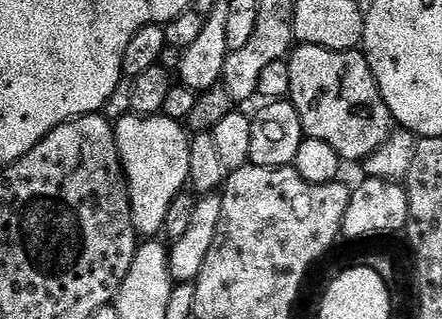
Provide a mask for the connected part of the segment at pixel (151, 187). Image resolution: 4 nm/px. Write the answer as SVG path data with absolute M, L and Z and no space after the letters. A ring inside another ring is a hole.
M128 115L114 122L113 128L123 174L127 176L127 193L131 197L131 222L140 238L154 238L164 232L170 204L184 192L188 184L192 138L180 122L162 115Z

